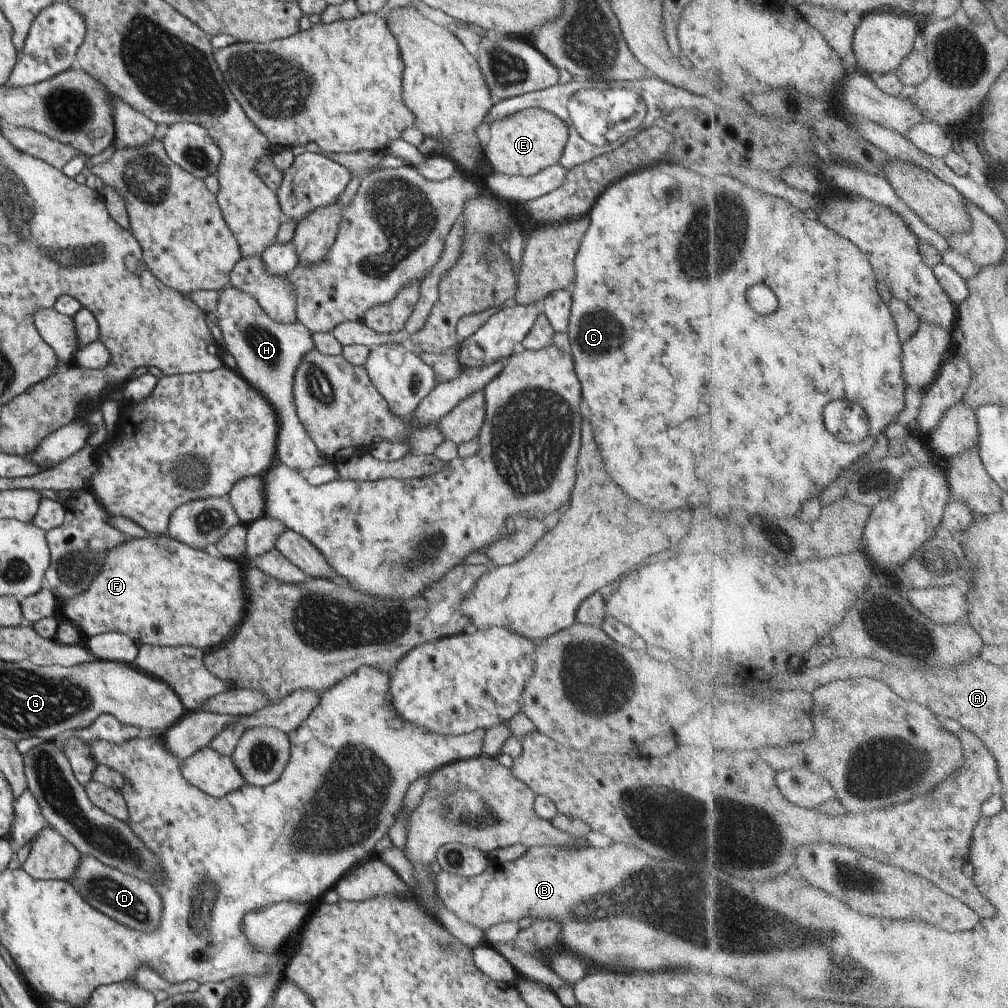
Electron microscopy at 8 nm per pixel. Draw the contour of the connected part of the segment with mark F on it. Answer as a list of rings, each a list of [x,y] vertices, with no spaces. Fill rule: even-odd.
[[[166,534],[160,538],[130,537],[119,546],[106,550],[103,565],[89,586],[62,605],[70,623],[88,637],[118,632],[127,635],[138,646],[189,645],[208,651],[221,646],[243,619],[245,591],[242,568],[239,568],[234,559],[226,559],[212,551],[191,548]]]

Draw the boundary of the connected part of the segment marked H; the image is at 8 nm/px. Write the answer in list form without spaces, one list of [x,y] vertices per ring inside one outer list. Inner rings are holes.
[[[226,286],[219,293],[215,314],[224,350],[236,361],[237,374],[272,406],[277,415],[277,461],[302,474],[326,464],[324,456],[300,423],[293,394],[297,369],[303,359],[316,349],[313,333],[298,320],[294,323],[275,322],[253,297],[240,290]]]

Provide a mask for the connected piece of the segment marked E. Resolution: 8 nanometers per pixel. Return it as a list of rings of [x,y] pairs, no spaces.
[[[526,108],[490,124],[484,137],[484,156],[496,173],[532,177],[561,162],[569,139],[569,129],[564,120],[550,112],[540,108]]]

